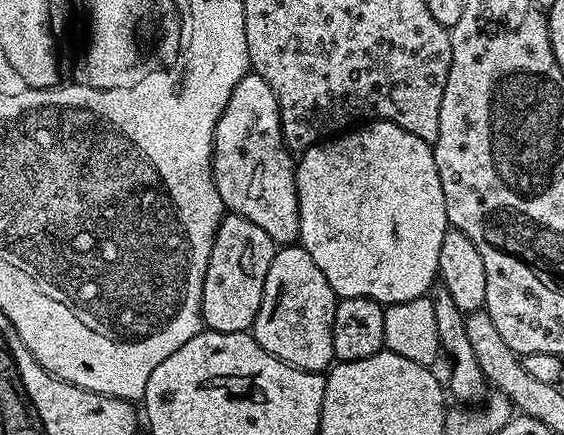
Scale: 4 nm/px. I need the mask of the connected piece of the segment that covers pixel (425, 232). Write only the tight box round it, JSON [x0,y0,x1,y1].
[294,120,448,306]

